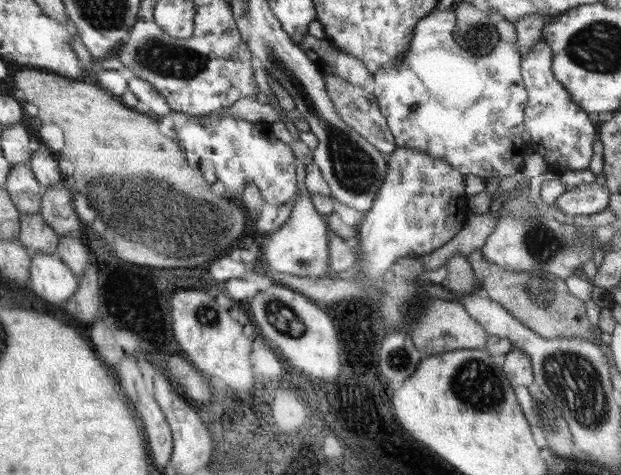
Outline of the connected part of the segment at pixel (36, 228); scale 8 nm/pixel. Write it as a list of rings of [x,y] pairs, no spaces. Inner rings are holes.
[[[39,213],[21,215],[18,240],[32,253],[56,254],[60,236]]]

